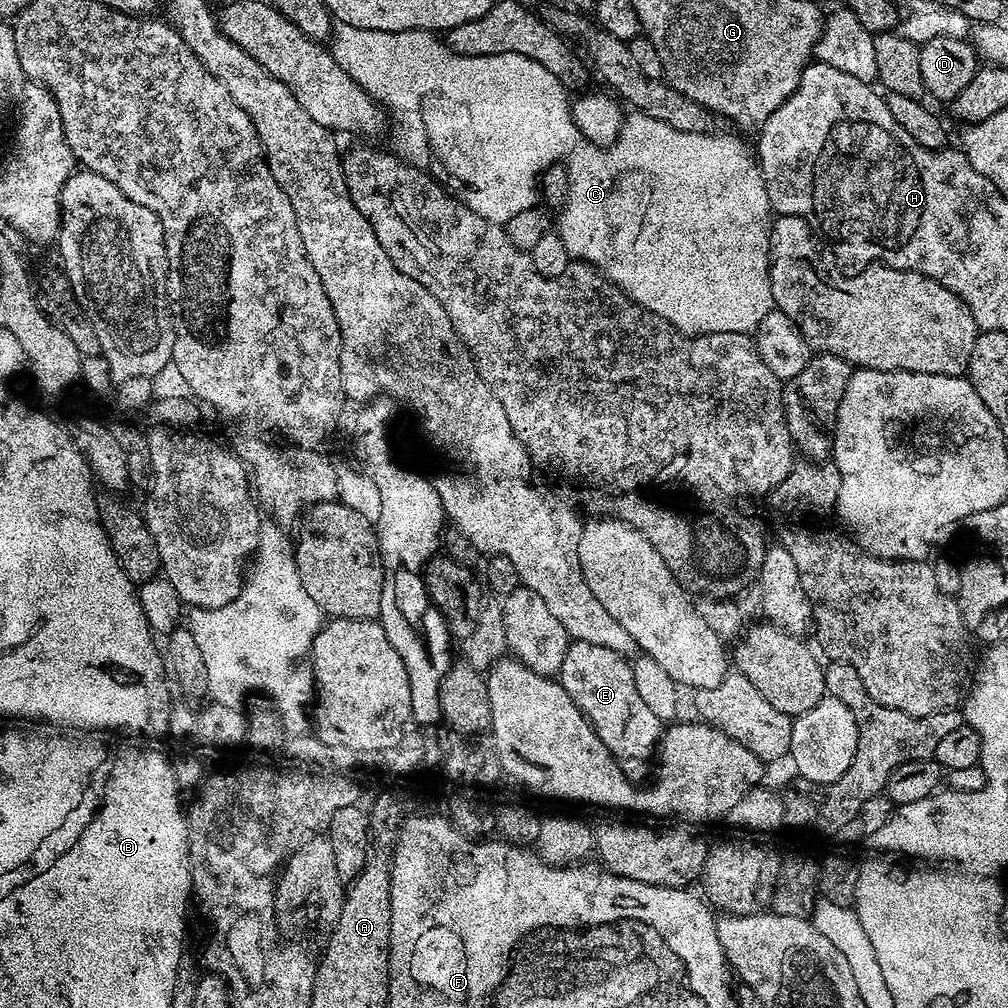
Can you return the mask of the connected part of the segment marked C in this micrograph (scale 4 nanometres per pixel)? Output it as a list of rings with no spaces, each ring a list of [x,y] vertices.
[[[337,23],[333,27],[330,37],[330,51],[334,62],[338,62],[338,66],[342,66],[342,70],[346,70],[346,74],[350,74],[350,78],[354,78],[354,82],[358,82],[358,86],[362,90],[366,90],[366,94],[370,94],[377,102],[384,105],[386,108],[390,104],[396,104],[396,112],[400,112],[400,100],[412,100],[412,104],[420,104],[420,114],[424,124],[424,140],[429,148],[431,157],[436,161],[438,160],[441,171],[448,176],[451,172],[456,172],[456,176],[460,176],[460,180],[468,180],[470,190],[460,188],[458,192],[458,198],[463,201],[468,208],[474,210],[476,214],[482,215],[488,221],[494,221],[496,224],[507,224],[510,218],[514,218],[517,213],[525,212],[526,210],[535,207],[538,203],[538,180],[547,171],[549,167],[555,167],[557,164],[563,164],[566,171],[566,180],[568,176],[568,201],[564,204],[564,209],[560,212],[560,220],[558,216],[558,231],[560,234],[560,240],[566,242],[566,250],[569,257],[573,261],[583,262],[585,264],[593,264],[594,267],[600,271],[602,275],[610,282],[614,282],[622,291],[631,298],[635,304],[641,304],[646,310],[650,310],[654,314],[658,314],[662,318],[666,318],[666,322],[670,322],[679,332],[684,333],[685,336],[705,336],[706,334],[714,334],[715,332],[747,332],[749,334],[755,333],[756,327],[762,322],[762,318],[766,318],[768,312],[773,311],[774,305],[772,303],[772,287],[770,286],[770,270],[768,265],[770,263],[770,253],[772,250],[772,230],[774,227],[774,209],[770,198],[768,197],[768,191],[766,190],[766,182],[764,181],[764,175],[760,169],[759,163],[754,155],[753,149],[748,148],[742,141],[738,140],[734,136],[712,136],[711,131],[707,132],[683,132],[682,130],[674,130],[674,126],[670,126],[666,122],[658,122],[658,118],[650,118],[646,114],[633,111],[631,115],[625,119],[620,133],[616,135],[616,141],[607,146],[601,146],[592,143],[591,140],[584,139],[584,133],[580,128],[572,121],[572,106],[570,103],[569,93],[566,91],[563,84],[558,82],[558,78],[554,78],[554,74],[551,74],[550,70],[546,69],[546,66],[542,66],[541,63],[534,62],[530,58],[526,58],[522,54],[514,54],[513,52],[503,52],[496,55],[482,55],[482,56],[460,56],[457,52],[453,52],[448,47],[447,43],[443,39],[438,38],[435,32],[421,32],[419,30],[415,32],[387,32],[386,30],[366,30],[365,28],[359,28],[358,26],[350,26],[349,24]]]

